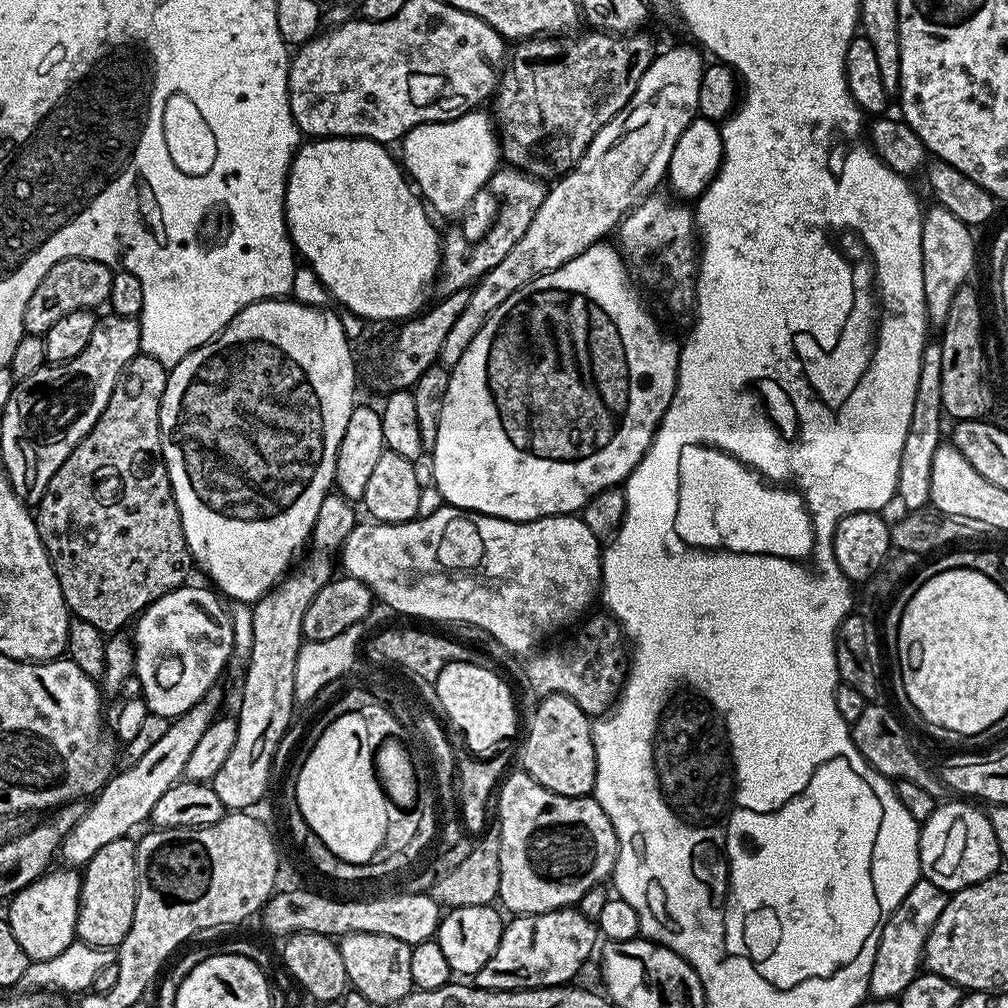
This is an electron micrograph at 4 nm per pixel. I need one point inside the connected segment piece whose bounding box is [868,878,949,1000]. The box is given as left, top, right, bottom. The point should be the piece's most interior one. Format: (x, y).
(898, 960)

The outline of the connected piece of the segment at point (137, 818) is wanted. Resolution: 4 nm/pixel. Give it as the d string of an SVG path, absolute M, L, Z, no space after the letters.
M212 694L205 696L186 714L175 717L169 723L166 734L162 734L162 739L144 757L138 758L134 766L117 771L117 776L115 773L95 793L93 800L96 801L85 807L83 818L76 823L74 830L70 830L70 834L66 834L64 843L60 845L59 855L64 856L65 865L87 864L90 858L94 858L94 854L98 854L98 850L102 850L102 846L106 846L106 842L114 842L114 838L129 835L133 831L131 828L138 827L143 820L147 821L151 817L158 798L162 798L162 794L166 794L166 790L170 790L170 786L177 784L183 777L190 753L194 746L198 746L202 734L206 734L212 725L217 715L214 697Z

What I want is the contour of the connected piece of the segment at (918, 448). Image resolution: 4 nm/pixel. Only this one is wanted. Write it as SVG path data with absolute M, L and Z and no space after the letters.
M938 342L925 343L920 363L918 390L915 391L914 408L910 426L899 456L899 486L897 499L904 504L905 511L923 511L930 502L930 471L937 446L942 442L940 430L944 411L941 406L942 350Z

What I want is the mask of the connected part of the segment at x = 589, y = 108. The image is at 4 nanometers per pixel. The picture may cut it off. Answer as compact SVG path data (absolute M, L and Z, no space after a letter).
M587 30L571 38L529 38L511 49L494 93L494 120L502 133L502 156L511 167L552 182L567 174L586 154L594 134L630 102L642 74L652 65L652 40L644 34L613 34Z

